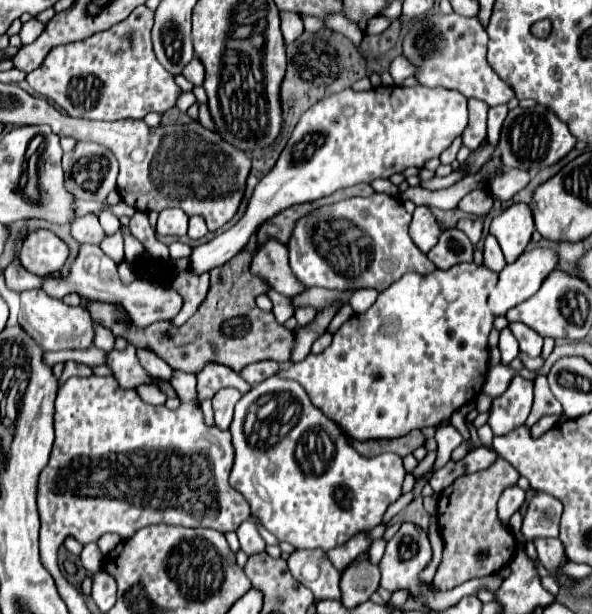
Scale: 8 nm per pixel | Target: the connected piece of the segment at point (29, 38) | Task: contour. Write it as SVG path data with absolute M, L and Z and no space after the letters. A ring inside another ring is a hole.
M29 20L29 22L25 22L23 24L23 28L21 28L21 32L19 32L19 36L21 36L21 40L23 40L23 44L31 44L41 32L45 30L45 24L41 24L39 20Z

